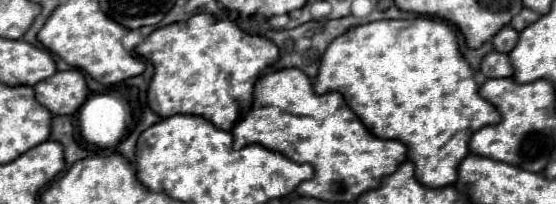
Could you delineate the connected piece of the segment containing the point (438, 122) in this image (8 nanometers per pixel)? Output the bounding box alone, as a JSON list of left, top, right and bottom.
[314,17,500,187]

